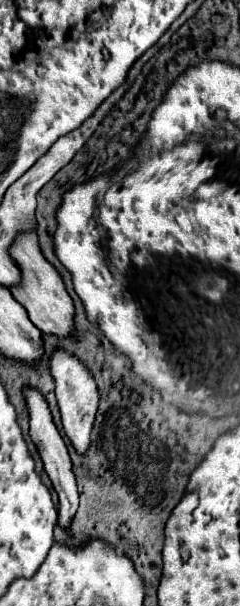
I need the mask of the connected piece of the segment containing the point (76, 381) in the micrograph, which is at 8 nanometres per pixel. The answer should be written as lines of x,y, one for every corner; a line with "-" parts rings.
57,350
51,356
51,374
55,378
55,394
57,394
57,402
59,402
59,410
61,410
61,418
63,418
63,430
67,434
67,438
71,440
73,448
77,454
85,454
91,440
91,428
93,428
93,420
95,420
95,412
97,412
97,404
99,404
99,392
95,386
95,380
91,376
91,372
71,354

